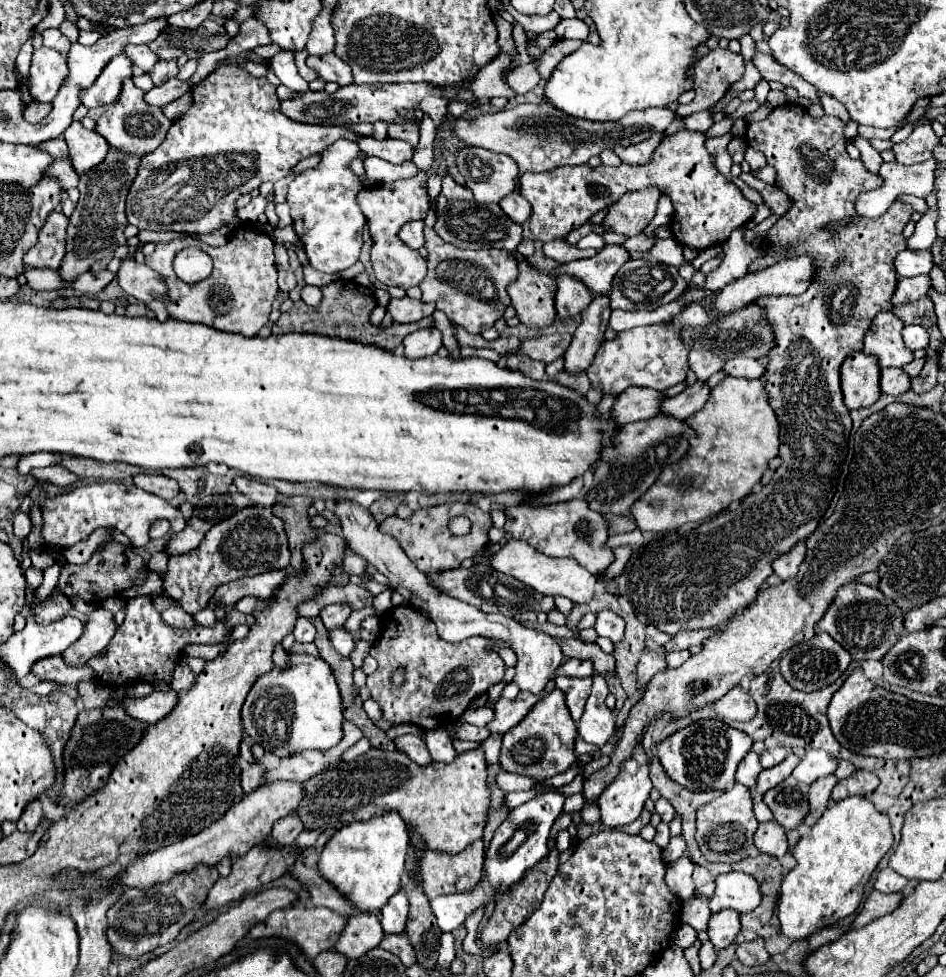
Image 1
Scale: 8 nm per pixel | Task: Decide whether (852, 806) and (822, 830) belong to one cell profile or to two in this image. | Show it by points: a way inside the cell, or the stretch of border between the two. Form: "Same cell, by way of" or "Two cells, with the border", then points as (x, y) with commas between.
Same cell, by way of (838, 818)

